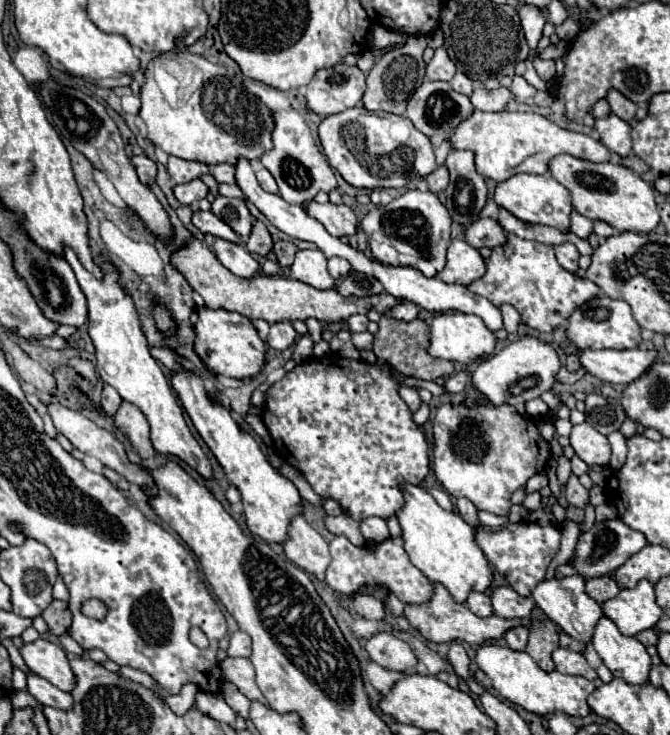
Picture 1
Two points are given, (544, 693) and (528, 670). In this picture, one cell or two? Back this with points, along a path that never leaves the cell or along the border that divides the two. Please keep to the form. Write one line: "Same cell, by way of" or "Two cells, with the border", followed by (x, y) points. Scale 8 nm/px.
Same cell, by way of (539, 681)

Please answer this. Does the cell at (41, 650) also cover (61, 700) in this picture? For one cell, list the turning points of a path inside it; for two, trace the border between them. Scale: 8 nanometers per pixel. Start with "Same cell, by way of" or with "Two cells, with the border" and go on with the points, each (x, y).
Two cells, with the border (35, 674), (47, 679), (58, 689), (71, 693)

